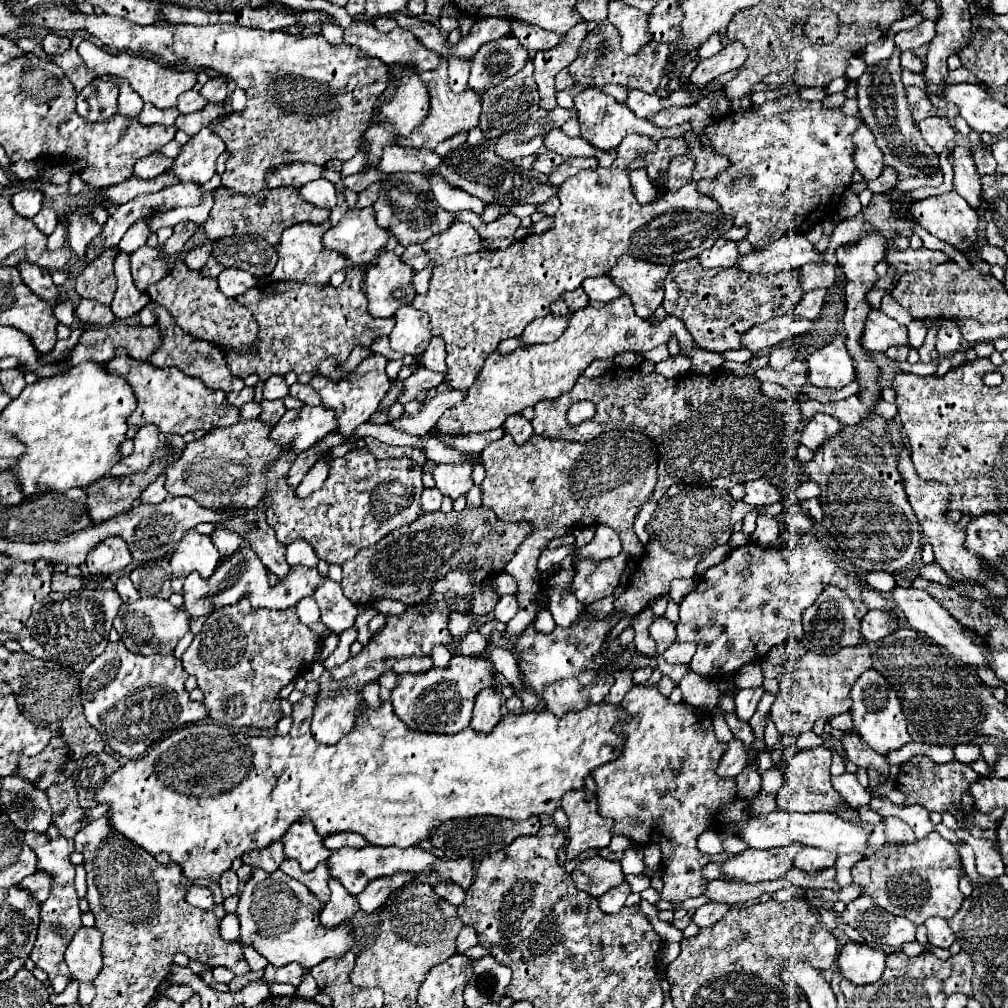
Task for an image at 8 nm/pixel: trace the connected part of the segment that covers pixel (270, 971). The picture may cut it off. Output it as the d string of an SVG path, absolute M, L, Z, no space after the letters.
M297 962L287 964L287 966L281 966L281 968L275 968L275 966L269 964L269 966L265 968L265 974L263 974L263 976L265 976L265 980L269 980L269 982L283 982L283 984L299 986L305 972L307 972L307 970L305 970L301 964L297 964Z

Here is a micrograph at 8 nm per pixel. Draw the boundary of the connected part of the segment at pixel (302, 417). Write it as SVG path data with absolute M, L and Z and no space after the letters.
M303 406L287 410L283 420L275 424L275 438L281 444L291 442L293 450L307 450L315 440L327 436L337 428L335 412L325 406Z

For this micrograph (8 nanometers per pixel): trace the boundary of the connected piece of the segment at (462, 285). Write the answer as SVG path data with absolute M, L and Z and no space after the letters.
M629 134L629 136L621 142L621 146L617 148L617 158L615 158L613 166L609 166L609 168L597 166L597 168L593 168L593 170L581 170L579 174L567 178L567 180L559 186L557 196L559 196L559 200L561 200L561 208L557 210L555 222L553 222L553 226L551 226L547 232L543 232L543 234L539 234L539 236L531 234L531 236L527 236L527 238L523 238L523 240L513 242L513 244L511 244L509 248L505 248L505 250L489 250L489 252L467 254L467 256L455 258L455 260L449 260L449 262L445 262L445 264L437 264L437 266L433 268L427 294L415 296L413 306L419 308L419 310L425 310L425 312L429 314L431 326L433 326L433 336L439 336L439 338L445 340L445 350L447 350L447 373L444 376L444 381L447 381L452 389L467 391L471 388L471 384L475 382L475 376L479 374L479 368L483 368L483 360L485 360L491 352L497 350L499 342L503 342L503 340L507 340L507 338L513 338L513 336L519 336L519 334L525 330L525 326L527 326L529 322L533 322L535 318L547 316L547 314L549 314L549 304L551 304L553 300L557 300L563 292L567 292L567 290L577 290L577 288L583 284L585 278L607 274L609 268L615 266L615 260L617 260L619 256L629 254L629 256L635 256L635 258L651 260L653 264L669 264L669 266L673 266L675 262L697 258L699 252L711 248L719 238L723 238L723 236L733 228L731 216L727 216L727 214L721 210L721 206L719 206L709 194L701 192L697 184L687 184L687 186L681 188L681 190L667 190L663 196L659 196L657 202L651 202L651 204L639 204L639 202L635 200L635 196L633 196L633 192L631 192L631 184L629 184L629 164L633 162L633 158L637 158L637 156L641 156L641 154L655 152L655 148L657 148L657 142L655 142L651 136Z

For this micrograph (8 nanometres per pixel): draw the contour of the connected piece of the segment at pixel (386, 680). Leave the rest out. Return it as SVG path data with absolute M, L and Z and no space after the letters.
M387 672L387 676L383 676L383 680L379 684L381 684L381 698L385 702L389 702L393 688L399 684L399 674L397 672Z

